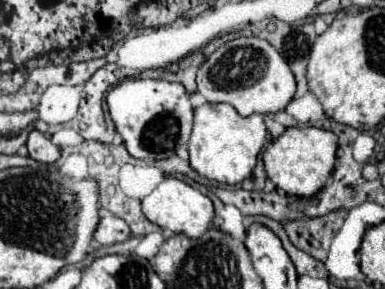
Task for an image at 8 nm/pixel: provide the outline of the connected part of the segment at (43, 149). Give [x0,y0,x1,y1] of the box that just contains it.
[27,130,61,164]

